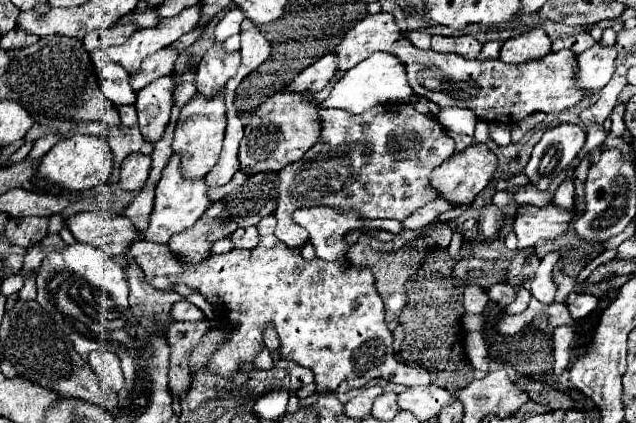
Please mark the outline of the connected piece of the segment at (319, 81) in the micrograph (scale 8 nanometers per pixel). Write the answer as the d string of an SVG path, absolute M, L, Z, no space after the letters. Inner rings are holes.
M333 53L321 57L319 61L315 61L313 65L297 73L285 89L291 93L299 93L299 95L313 95L321 91L331 81L331 77L335 77L335 55Z

